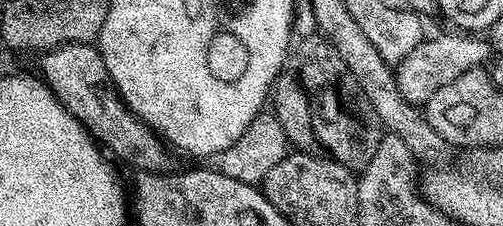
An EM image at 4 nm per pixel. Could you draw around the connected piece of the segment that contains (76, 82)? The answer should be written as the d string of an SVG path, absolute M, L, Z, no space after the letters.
M92 43L60 44L44 53L40 60L40 79L45 81L58 102L89 131L90 136L102 149L108 150L114 157L117 155L123 163L130 164L137 172L174 171L174 153L165 141L121 100L121 95L109 81L100 51Z

